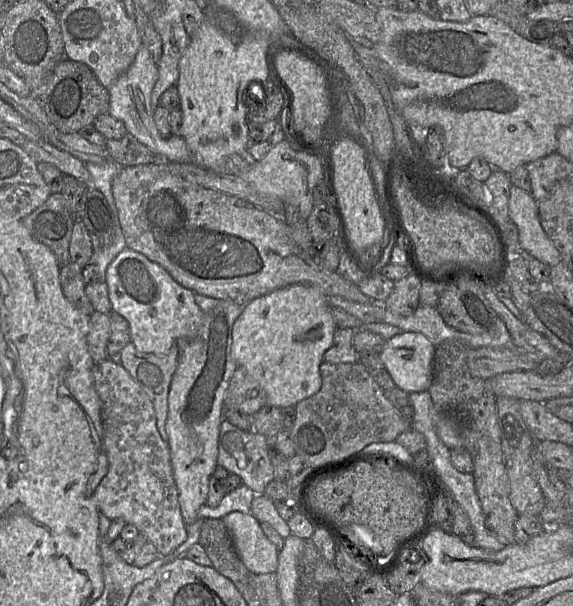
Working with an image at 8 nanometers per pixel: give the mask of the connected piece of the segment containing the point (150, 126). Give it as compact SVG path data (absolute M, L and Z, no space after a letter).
M141 45L130 67L108 88L110 95L109 113L122 121L128 133L151 149L158 158L177 163L192 163L192 155L185 140L176 135L163 137L155 124L154 111L151 105L151 94L158 80L158 65L148 49Z

